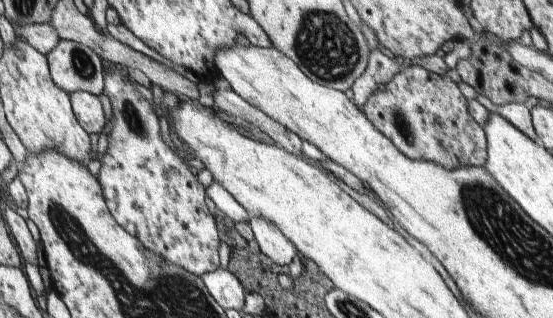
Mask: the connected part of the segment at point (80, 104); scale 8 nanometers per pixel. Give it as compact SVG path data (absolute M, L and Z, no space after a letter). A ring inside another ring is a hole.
M77 91L71 94L72 109L76 113L76 117L89 134L100 134L105 126L105 114L103 114L103 106L99 102L97 95Z

